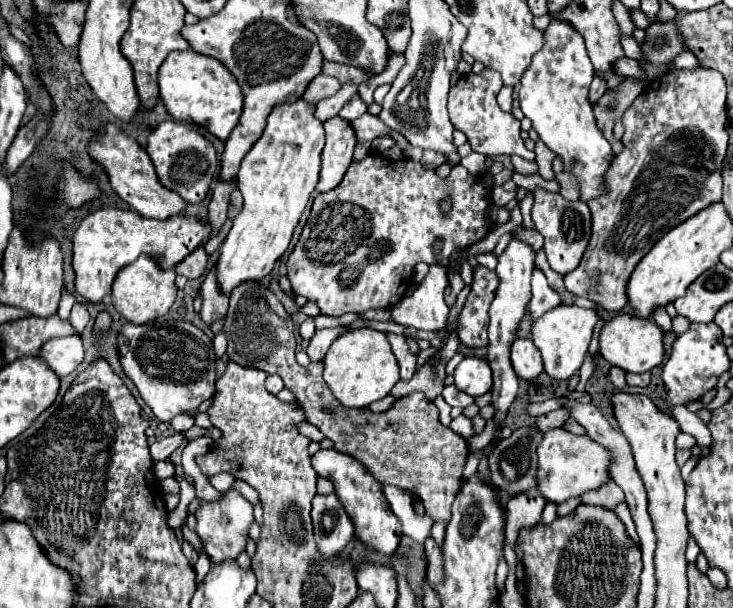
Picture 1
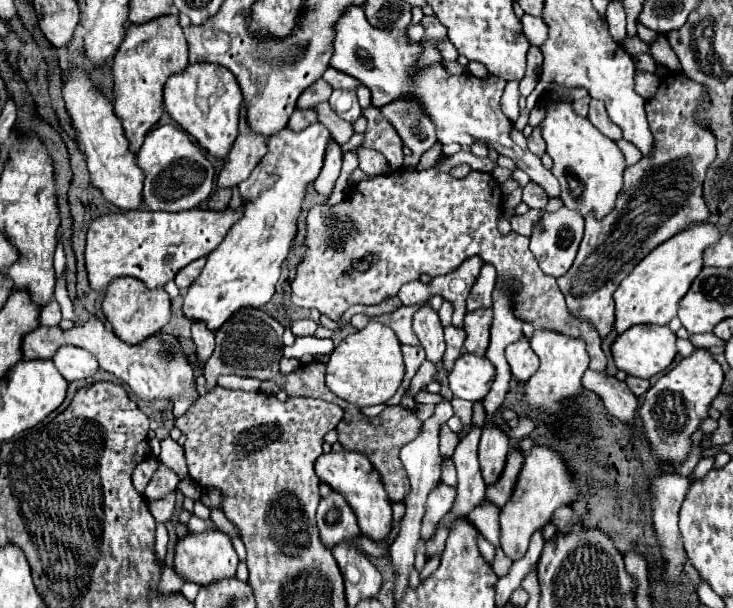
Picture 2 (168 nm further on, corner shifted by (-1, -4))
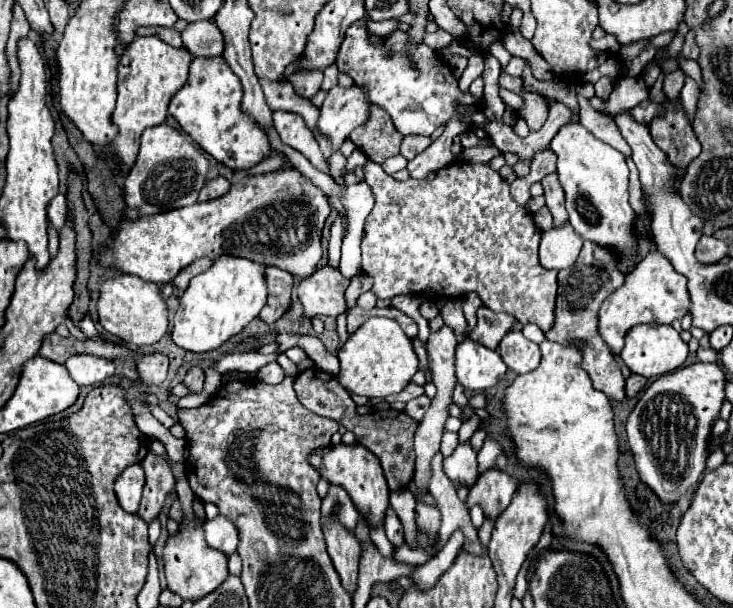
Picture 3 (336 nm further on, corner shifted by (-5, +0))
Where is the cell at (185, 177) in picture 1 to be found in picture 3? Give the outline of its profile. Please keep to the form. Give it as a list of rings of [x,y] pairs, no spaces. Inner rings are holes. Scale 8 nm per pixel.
[[[168,124],[152,126],[142,132],[140,152],[136,164],[130,168],[124,180],[124,194],[128,208],[136,210],[138,216],[168,212],[182,206],[192,206],[198,200],[200,188],[206,184],[208,160],[200,148],[182,132]]]

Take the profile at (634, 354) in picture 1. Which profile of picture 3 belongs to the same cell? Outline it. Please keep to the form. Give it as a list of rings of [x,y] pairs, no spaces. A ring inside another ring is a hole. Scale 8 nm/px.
[[[638,324],[626,332],[626,346],[620,352],[620,358],[624,364],[634,372],[642,374],[646,378],[656,378],[662,376],[670,370],[676,370],[684,364],[688,356],[688,344],[680,338],[680,334],[672,326],[664,324]]]

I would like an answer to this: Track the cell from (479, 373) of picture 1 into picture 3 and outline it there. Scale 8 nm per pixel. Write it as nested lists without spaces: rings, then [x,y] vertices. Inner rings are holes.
[[[468,338],[456,346],[456,378],[466,390],[488,390],[504,378],[506,370],[498,350],[488,350]]]

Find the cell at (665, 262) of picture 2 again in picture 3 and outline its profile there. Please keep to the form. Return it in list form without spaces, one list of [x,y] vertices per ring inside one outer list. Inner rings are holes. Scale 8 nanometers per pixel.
[[[652,250],[636,264],[634,272],[628,272],[626,282],[604,300],[600,314],[598,314],[600,332],[602,332],[602,338],[606,340],[606,344],[610,344],[610,350],[614,354],[620,354],[620,350],[624,346],[626,330],[630,330],[636,324],[672,324],[674,320],[682,320],[682,316],[688,312],[688,308],[690,308],[690,296],[688,296],[688,288],[686,288],[686,276],[678,274],[674,270],[672,262],[668,258],[664,258],[660,250]]]

